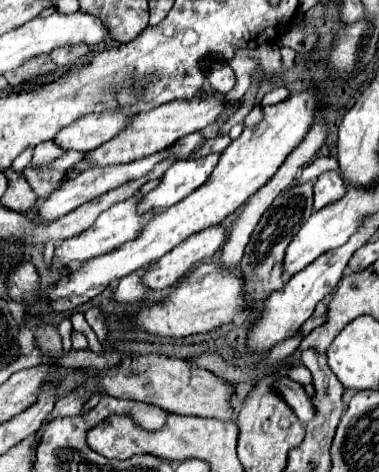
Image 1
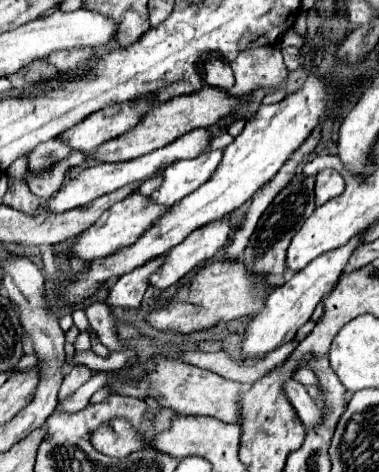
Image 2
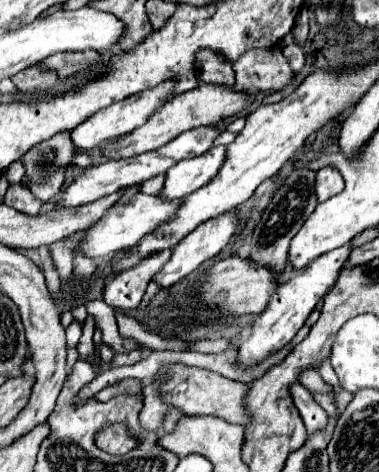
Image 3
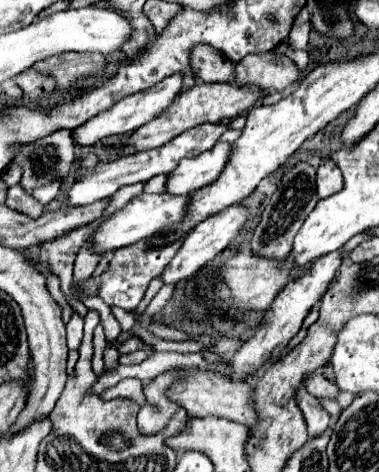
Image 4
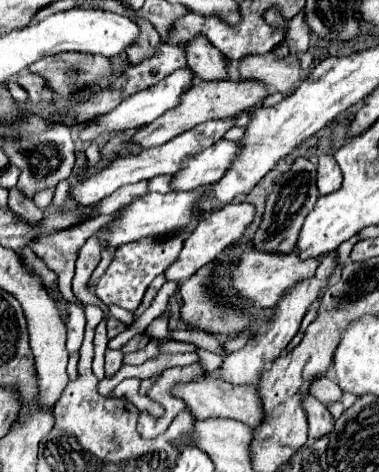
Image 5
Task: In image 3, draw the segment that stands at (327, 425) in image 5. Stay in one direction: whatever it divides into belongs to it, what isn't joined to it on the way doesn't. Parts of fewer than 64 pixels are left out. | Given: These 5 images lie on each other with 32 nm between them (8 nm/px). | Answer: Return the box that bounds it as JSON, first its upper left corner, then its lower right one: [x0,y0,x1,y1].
[290,382,328,434]

